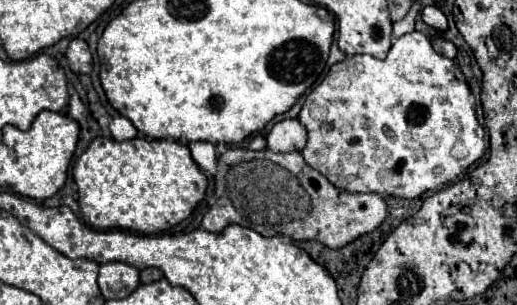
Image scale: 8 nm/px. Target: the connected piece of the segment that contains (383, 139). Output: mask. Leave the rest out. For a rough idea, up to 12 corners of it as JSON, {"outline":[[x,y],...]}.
{"outline":[[419,31],[305,97],[305,163],[415,199],[485,155],[465,75]]}

